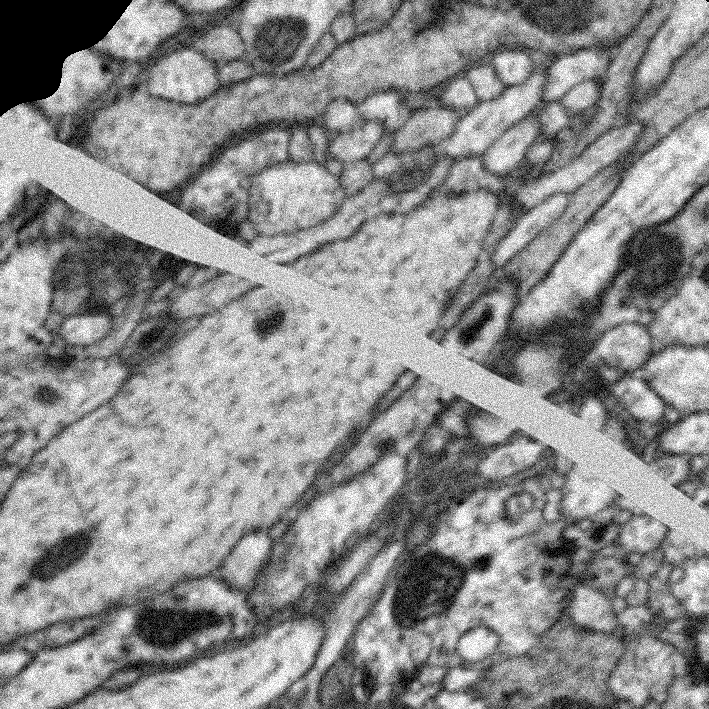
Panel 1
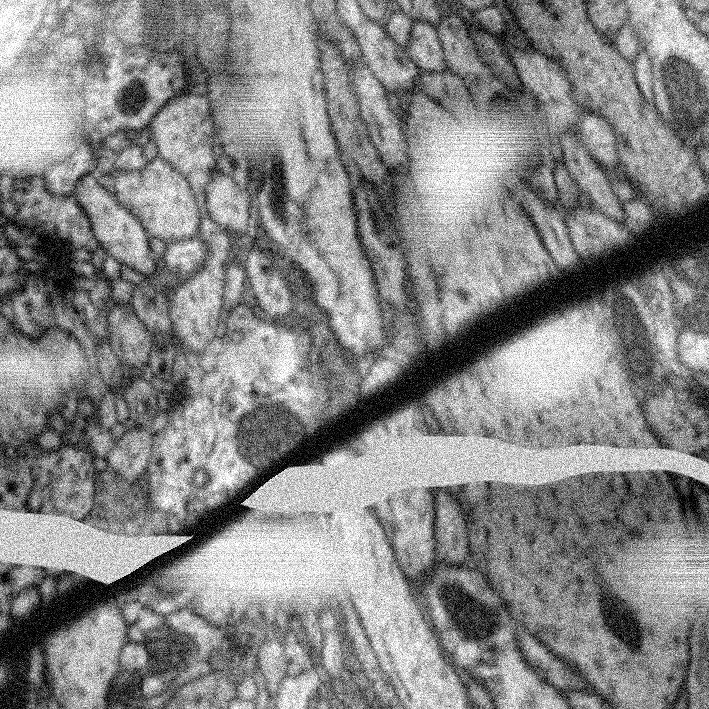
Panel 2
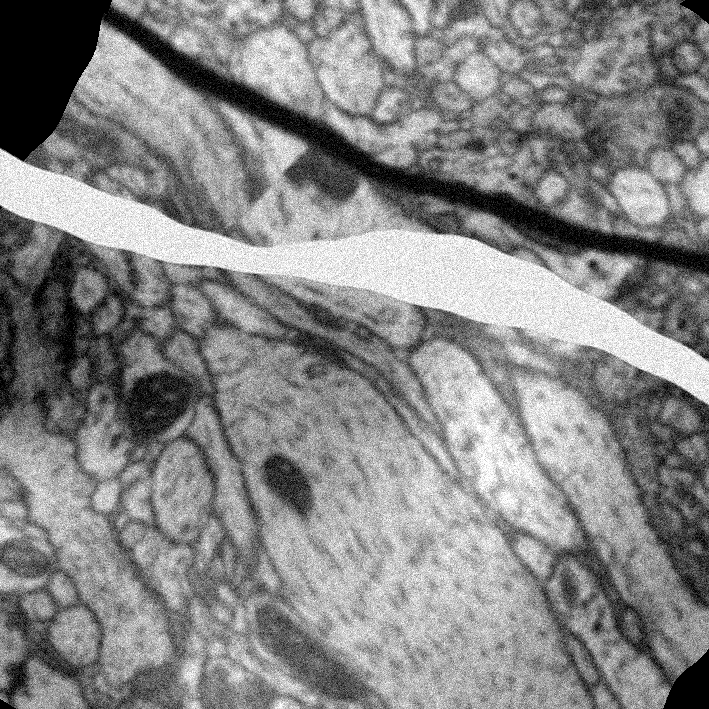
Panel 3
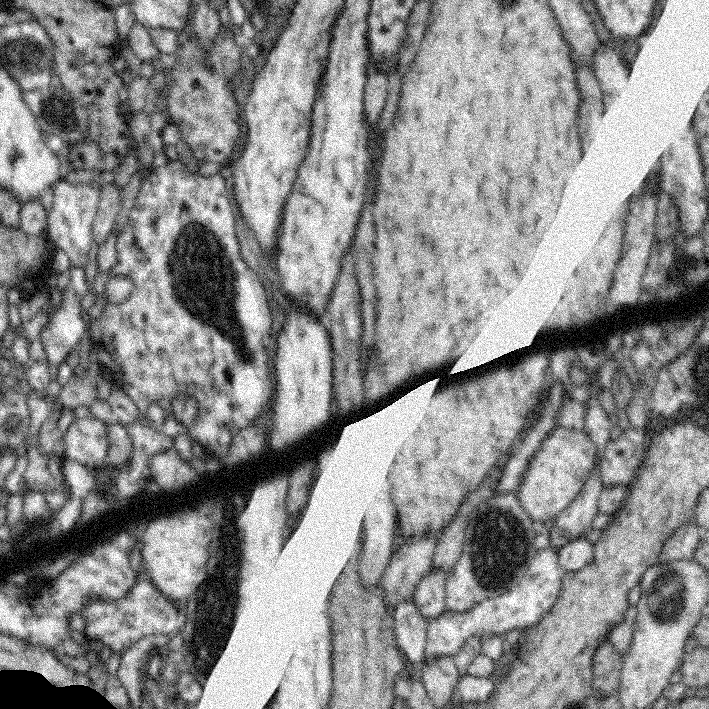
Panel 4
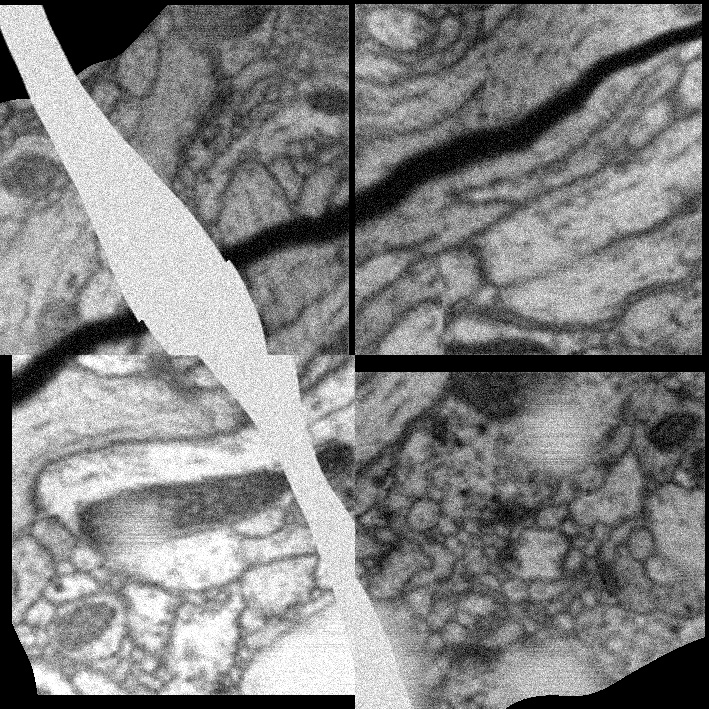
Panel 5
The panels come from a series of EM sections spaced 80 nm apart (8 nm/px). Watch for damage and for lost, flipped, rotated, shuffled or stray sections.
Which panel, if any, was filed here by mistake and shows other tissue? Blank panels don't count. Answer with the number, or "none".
none

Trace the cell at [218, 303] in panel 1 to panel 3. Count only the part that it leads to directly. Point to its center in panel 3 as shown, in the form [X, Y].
[229, 492]

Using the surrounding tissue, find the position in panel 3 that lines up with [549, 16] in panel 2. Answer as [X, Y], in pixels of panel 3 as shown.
[44, 440]

